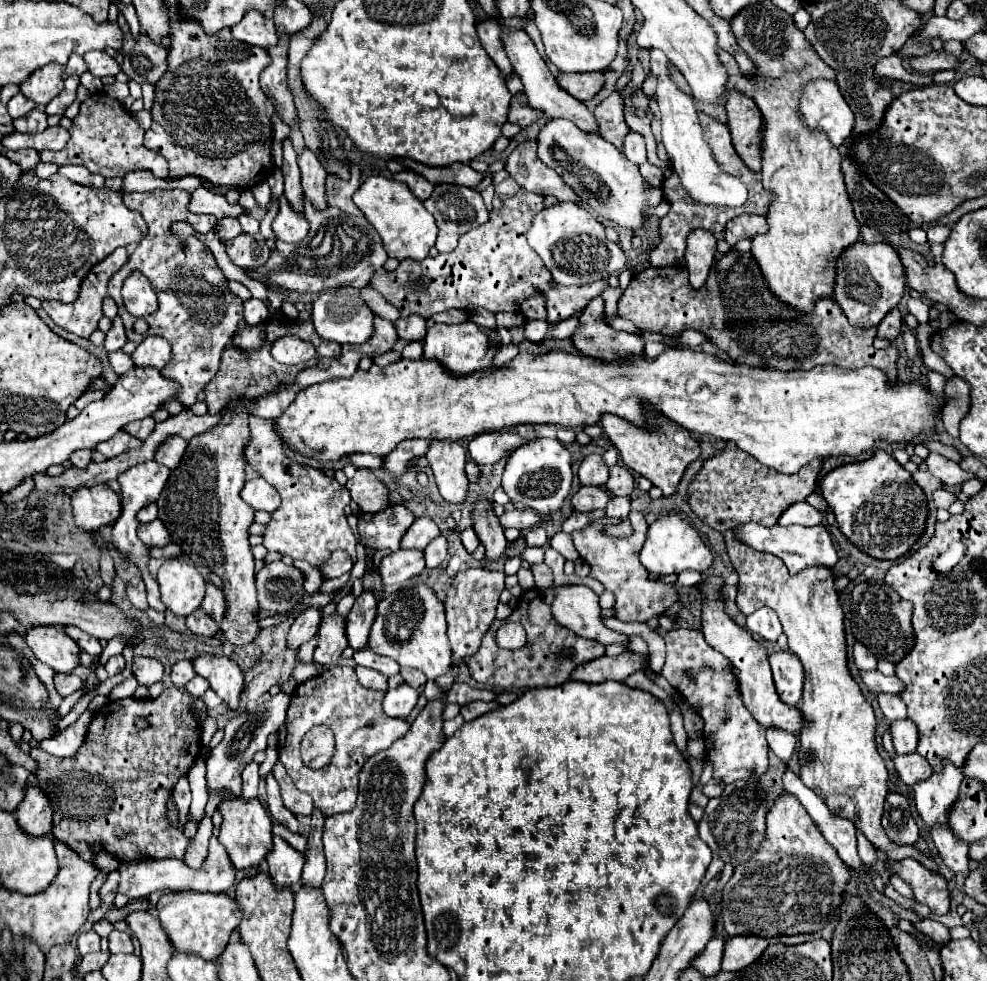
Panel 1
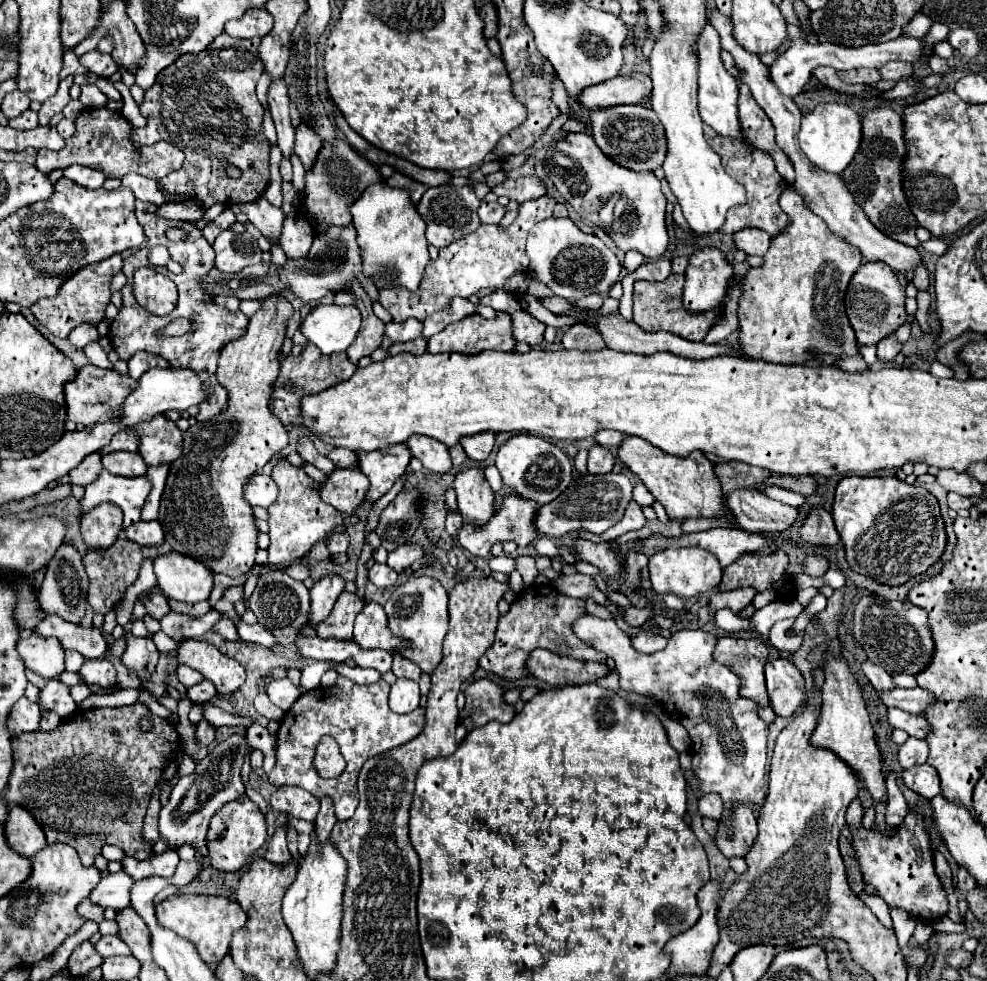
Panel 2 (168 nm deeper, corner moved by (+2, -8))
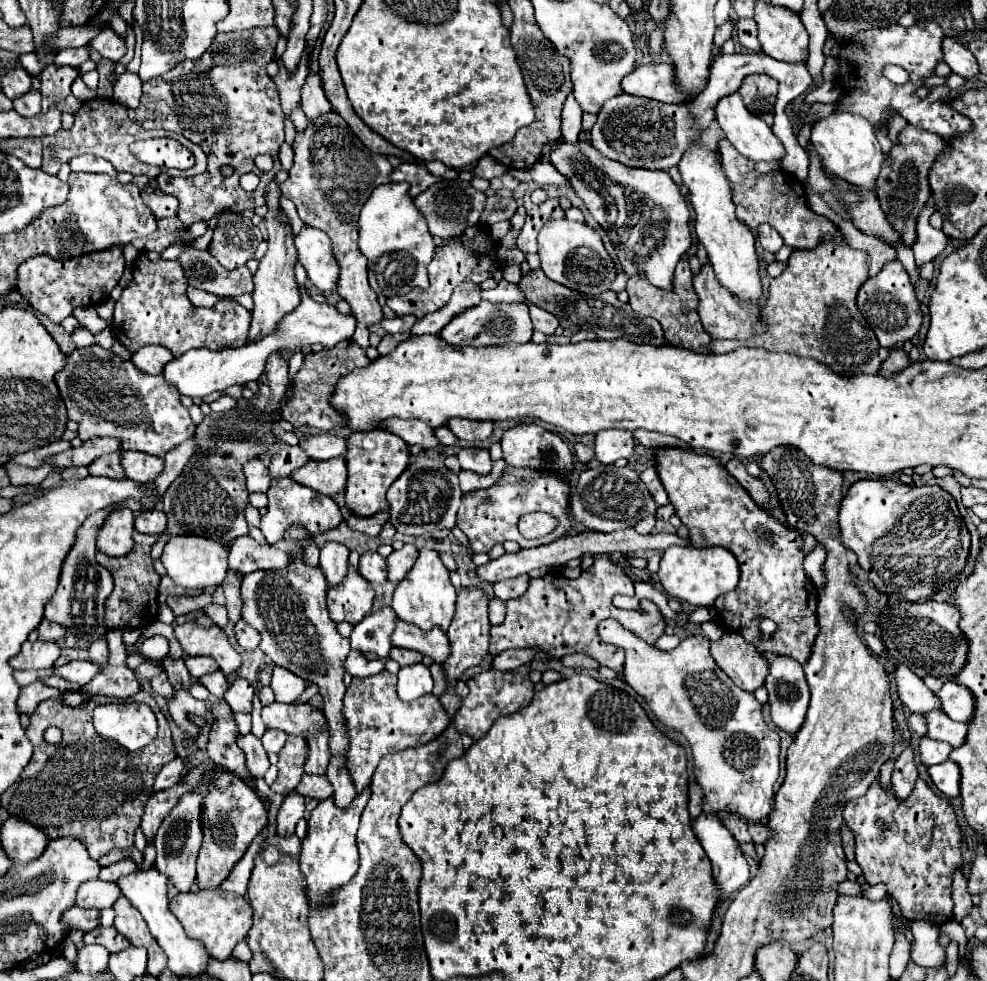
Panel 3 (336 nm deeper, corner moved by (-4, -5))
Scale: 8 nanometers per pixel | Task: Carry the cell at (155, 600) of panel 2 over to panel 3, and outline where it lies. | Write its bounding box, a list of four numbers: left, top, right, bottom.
[166,594,212,616]

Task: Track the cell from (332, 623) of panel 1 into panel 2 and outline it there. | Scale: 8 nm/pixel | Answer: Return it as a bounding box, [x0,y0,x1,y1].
[316,591,364,639]

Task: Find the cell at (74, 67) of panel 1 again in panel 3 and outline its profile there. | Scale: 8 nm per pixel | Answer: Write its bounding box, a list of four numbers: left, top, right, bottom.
[54,46,90,68]

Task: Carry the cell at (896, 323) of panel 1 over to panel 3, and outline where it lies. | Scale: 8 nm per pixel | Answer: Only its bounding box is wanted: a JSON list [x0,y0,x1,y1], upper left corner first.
[880,348,910,376]

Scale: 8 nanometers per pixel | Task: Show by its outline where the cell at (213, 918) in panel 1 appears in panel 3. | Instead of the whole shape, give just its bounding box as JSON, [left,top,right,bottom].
[170,888,252,960]

